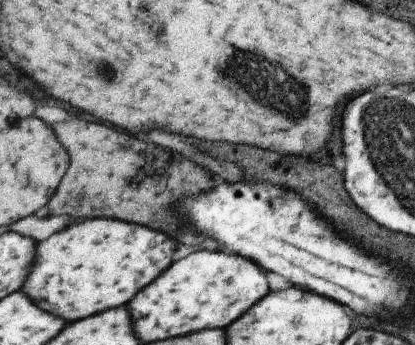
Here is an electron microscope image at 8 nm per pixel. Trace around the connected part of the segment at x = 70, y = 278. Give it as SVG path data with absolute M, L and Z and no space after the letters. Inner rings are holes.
M93 218L77 226L69 226L61 232L51 234L47 240L39 241L35 248L35 264L31 266L31 272L21 290L23 294L29 294L29 298L37 302L37 306L41 306L41 310L47 310L49 314L55 314L67 322L127 304L129 298L133 298L141 288L153 282L153 278L157 278L171 264L171 256L175 252L173 240L161 232L149 230L139 224L105 218Z

